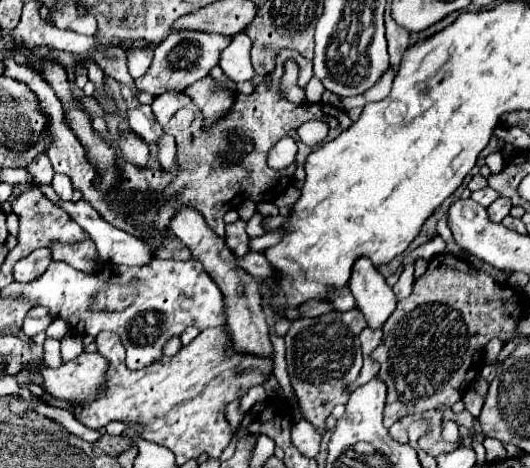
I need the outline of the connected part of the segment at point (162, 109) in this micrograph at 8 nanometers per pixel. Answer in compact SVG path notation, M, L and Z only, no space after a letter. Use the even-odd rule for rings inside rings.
M165 92L163 96L155 98L151 108L153 108L153 114L155 114L157 122L161 126L165 126L171 120L171 116L187 104L189 104L189 96L185 96L183 92Z

